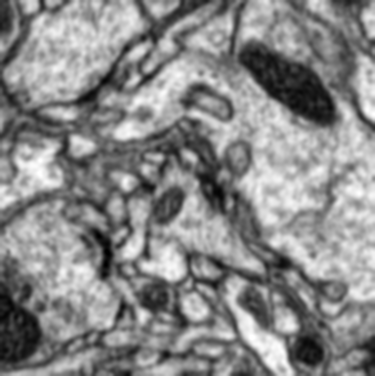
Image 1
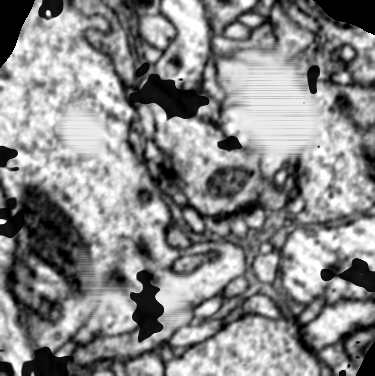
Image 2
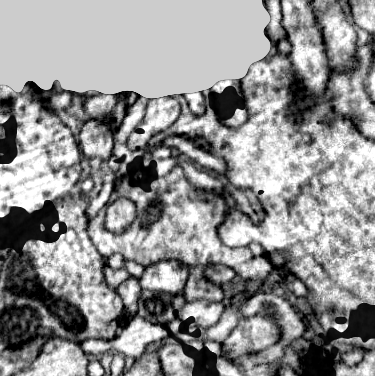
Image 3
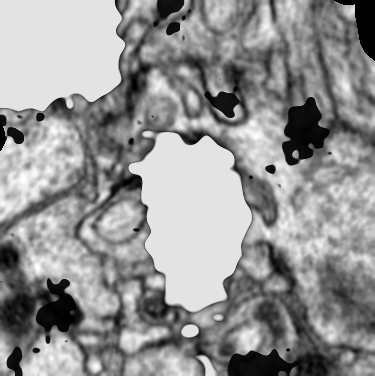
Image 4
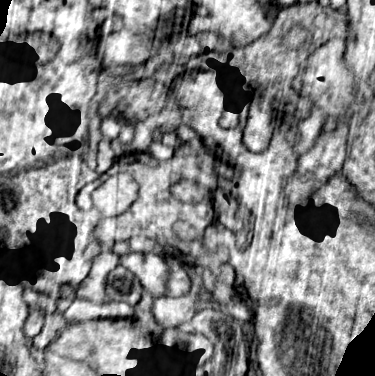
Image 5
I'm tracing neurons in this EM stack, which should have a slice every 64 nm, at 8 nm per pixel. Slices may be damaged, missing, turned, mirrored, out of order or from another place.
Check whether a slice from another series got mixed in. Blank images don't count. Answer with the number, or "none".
none

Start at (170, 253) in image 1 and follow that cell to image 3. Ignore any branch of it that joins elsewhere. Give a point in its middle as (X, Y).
(170, 277)

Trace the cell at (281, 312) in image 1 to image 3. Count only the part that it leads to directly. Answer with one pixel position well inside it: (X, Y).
(259, 333)

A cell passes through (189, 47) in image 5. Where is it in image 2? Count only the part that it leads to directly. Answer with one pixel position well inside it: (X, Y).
(146, 372)

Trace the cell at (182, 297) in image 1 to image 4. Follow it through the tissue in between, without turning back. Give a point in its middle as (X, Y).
(201, 317)

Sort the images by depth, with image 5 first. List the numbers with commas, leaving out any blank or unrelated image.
5, 4, 3, 2, 1

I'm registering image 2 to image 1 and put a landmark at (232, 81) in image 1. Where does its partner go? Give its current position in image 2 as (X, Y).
(117, 271)

